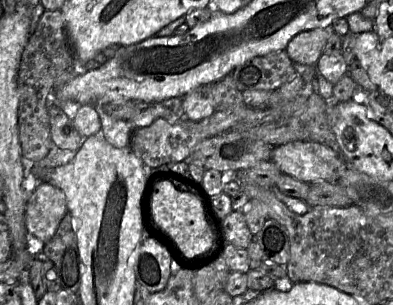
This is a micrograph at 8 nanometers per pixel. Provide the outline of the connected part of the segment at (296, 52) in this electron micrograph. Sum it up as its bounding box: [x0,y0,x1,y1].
[285,25,337,66]

